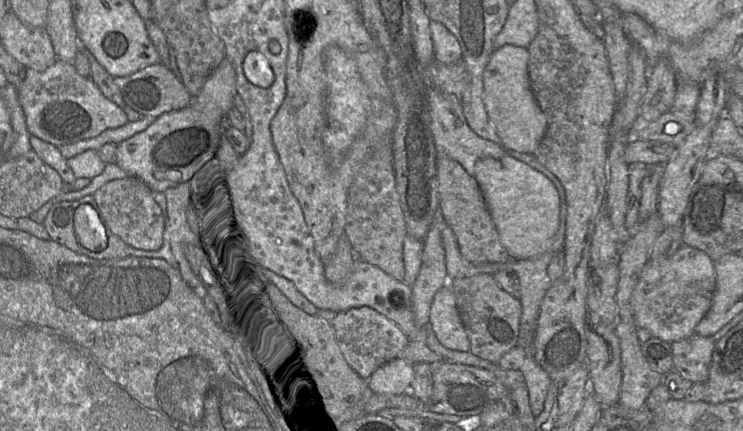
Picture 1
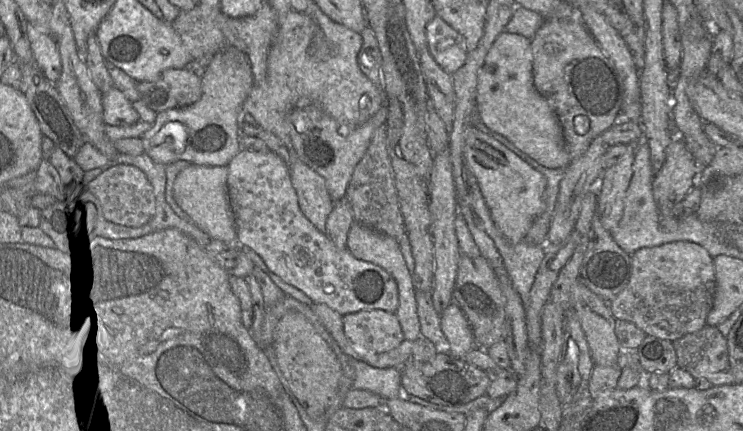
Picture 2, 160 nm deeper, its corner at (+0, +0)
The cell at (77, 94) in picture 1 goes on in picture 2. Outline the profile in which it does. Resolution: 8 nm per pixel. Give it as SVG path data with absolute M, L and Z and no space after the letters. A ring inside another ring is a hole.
M115 87L102 93L103 121L108 126L130 126L140 121L132 102Z

